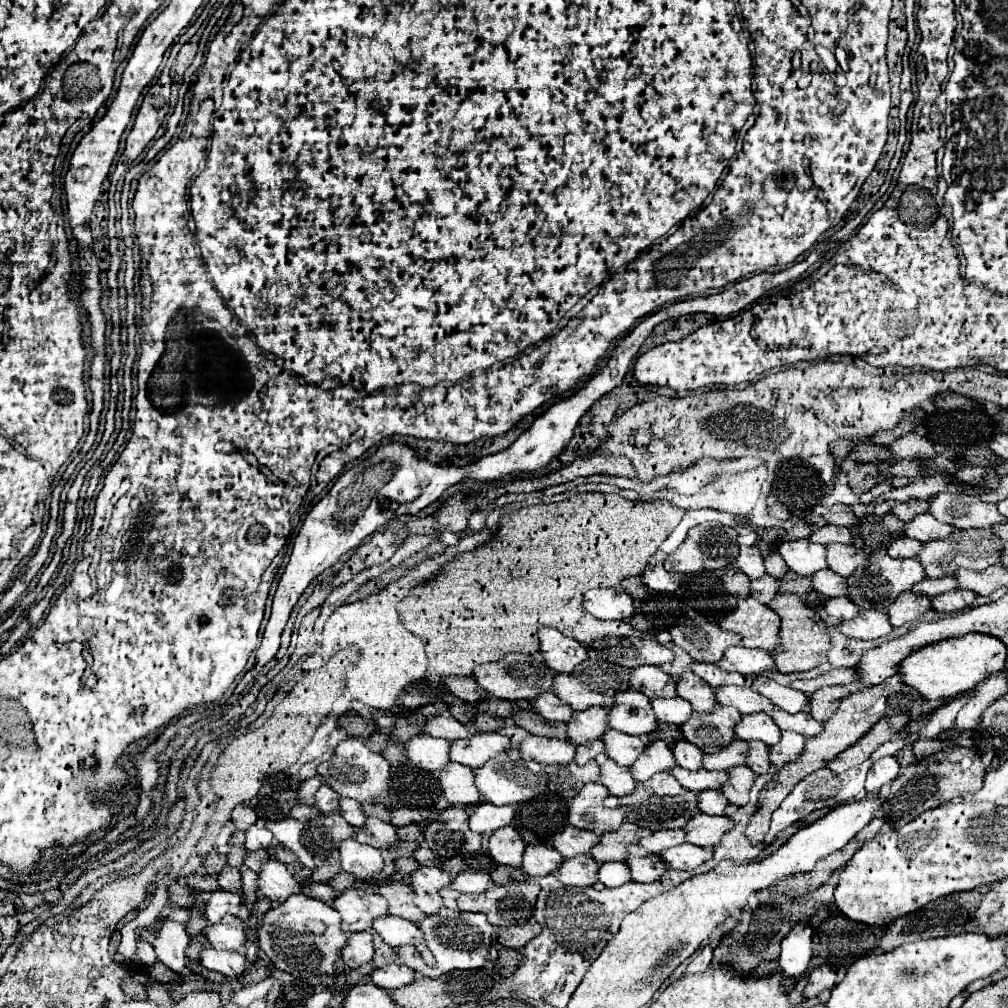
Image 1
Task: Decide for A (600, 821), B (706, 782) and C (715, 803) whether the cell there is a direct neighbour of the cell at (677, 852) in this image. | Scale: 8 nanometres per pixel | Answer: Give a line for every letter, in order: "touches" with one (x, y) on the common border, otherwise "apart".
A: apart
B: apart
C: apart

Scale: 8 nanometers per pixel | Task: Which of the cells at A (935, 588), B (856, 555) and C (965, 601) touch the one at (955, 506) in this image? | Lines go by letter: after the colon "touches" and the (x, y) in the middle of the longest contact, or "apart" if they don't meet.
A: apart
B: apart
C: apart

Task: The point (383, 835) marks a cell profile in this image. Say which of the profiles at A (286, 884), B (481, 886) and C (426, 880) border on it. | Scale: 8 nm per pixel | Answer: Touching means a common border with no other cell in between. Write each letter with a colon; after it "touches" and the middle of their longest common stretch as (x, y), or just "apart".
A: apart
B: apart
C: apart

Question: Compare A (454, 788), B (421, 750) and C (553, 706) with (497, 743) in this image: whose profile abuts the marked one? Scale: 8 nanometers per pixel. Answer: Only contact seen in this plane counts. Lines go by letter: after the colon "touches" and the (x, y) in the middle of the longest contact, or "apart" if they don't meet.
A: touches (463, 765)
B: touches (449, 752)
C: apart

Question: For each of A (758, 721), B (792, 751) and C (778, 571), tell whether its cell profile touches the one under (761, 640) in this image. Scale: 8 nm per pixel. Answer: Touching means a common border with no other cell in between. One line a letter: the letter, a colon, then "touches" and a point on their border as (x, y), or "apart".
A: apart
B: apart
C: apart

